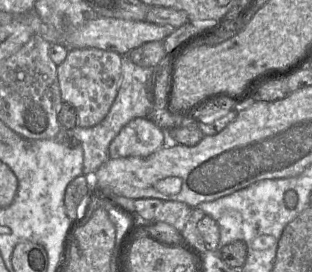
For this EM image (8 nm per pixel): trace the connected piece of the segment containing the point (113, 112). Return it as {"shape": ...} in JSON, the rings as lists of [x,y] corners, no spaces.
{"shape":[[[127,55],[122,59],[122,78],[118,93],[107,116],[97,125],[89,128],[77,125],[72,129],[61,128],[59,133],[66,132],[75,137],[83,147],[83,174],[92,176],[109,159],[109,146],[121,129],[135,118],[148,117],[153,107],[153,77],[152,68],[135,64]]]}

